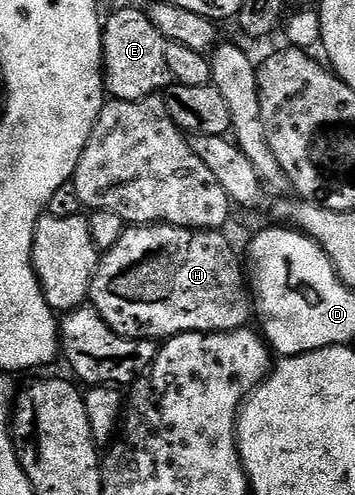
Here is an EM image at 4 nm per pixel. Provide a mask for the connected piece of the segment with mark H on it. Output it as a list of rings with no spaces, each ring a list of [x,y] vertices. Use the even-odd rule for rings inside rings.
[[[138,224],[126,227],[125,233],[119,238],[119,242],[110,252],[104,253],[97,261],[97,273],[93,276],[93,285],[89,287],[89,300],[92,307],[96,308],[99,315],[107,322],[112,332],[117,332],[131,340],[151,340],[164,342],[171,336],[178,336],[184,332],[233,332],[237,328],[246,327],[250,323],[255,312],[255,305],[251,299],[251,288],[247,283],[243,264],[237,261],[229,240],[217,230],[198,230],[195,228],[180,228],[170,224]]]

